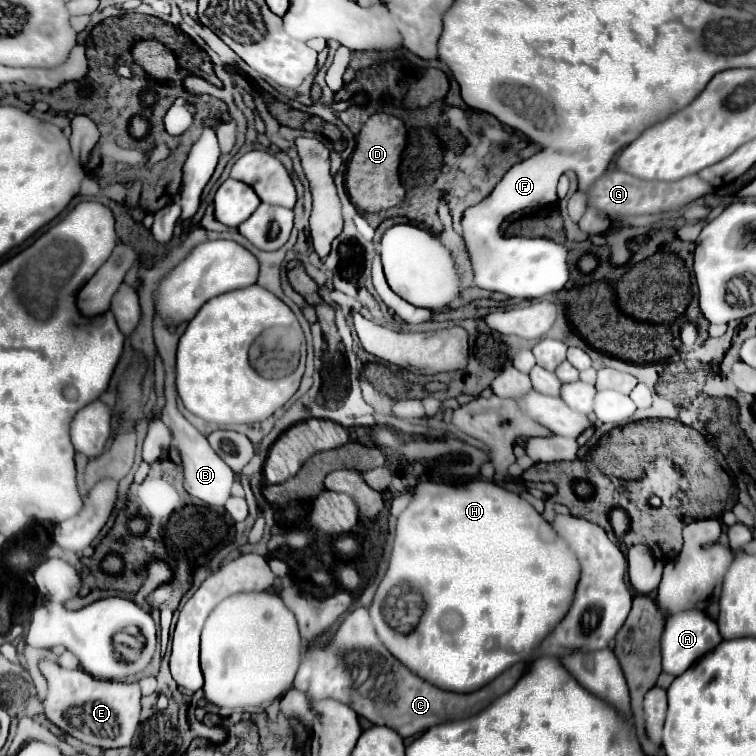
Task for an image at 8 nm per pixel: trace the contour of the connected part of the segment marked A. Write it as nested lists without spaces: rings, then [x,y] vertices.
[[[686,610],[670,616],[666,620],[666,628],[662,634],[662,668],[668,674],[680,676],[688,666],[692,666],[696,660],[700,660],[708,650],[714,650],[720,644],[720,632],[712,618],[708,618],[700,610]]]

